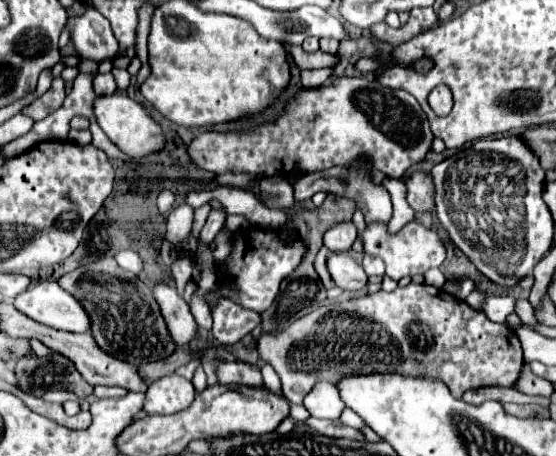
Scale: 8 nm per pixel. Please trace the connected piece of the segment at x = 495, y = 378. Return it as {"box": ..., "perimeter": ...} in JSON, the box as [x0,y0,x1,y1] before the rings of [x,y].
{"box":[258,283,524,405],"perimeter":[[[416,283],[396,287],[392,293],[380,289],[374,295],[318,307],[306,317],[294,321],[282,333],[262,335],[258,339],[258,353],[274,367],[282,381],[284,397],[294,405],[303,404],[306,393],[311,391],[318,379],[334,383],[344,371],[396,371],[400,375],[432,375],[442,379],[458,399],[466,389],[491,385],[514,387],[524,365],[522,347],[514,331],[490,321],[482,311],[472,309],[468,303],[456,299],[444,289]]]}

